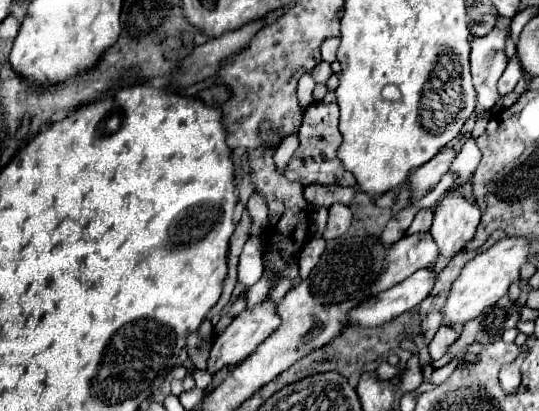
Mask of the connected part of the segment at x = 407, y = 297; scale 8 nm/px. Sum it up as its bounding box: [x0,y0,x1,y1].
[353,268,439,326]

